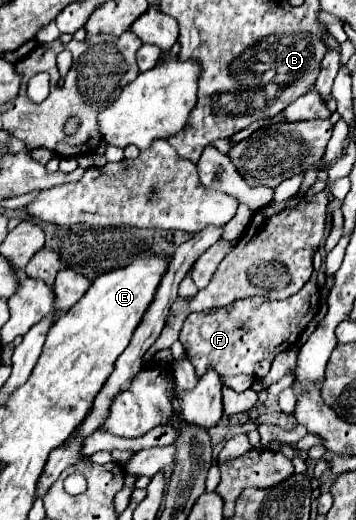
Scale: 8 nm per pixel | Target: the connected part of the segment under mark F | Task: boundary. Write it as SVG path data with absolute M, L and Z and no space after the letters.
M310 280L304 284L304 288L298 294L294 294L286 300L268 300L264 296L252 296L252 298L236 300L224 308L216 308L216 310L208 310L208 312L192 312L184 320L178 340L186 348L188 360L194 364L198 376L202 376L208 366L214 366L222 378L238 376L238 374L250 374L254 378L264 378L272 360L280 352L284 352L296 344L302 330L308 326L308 322L316 316L318 310L320 310L320 288L316 282Z

